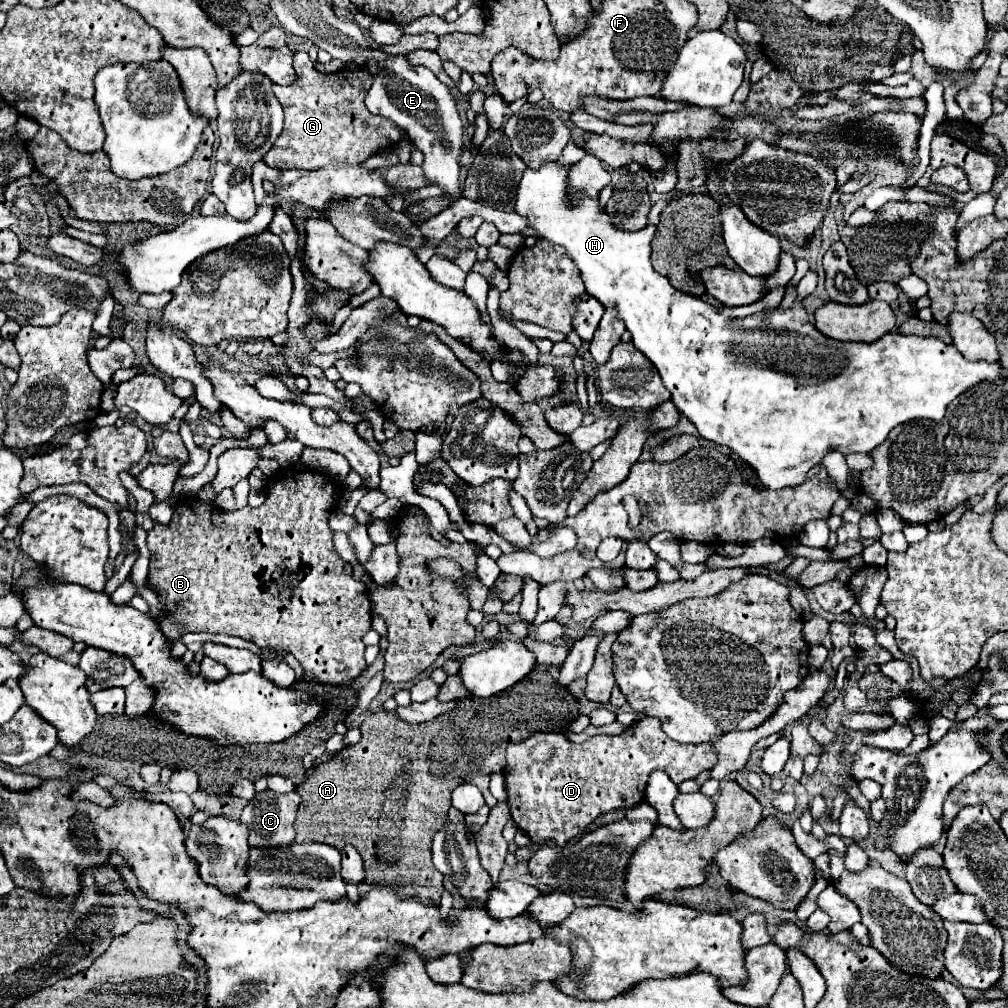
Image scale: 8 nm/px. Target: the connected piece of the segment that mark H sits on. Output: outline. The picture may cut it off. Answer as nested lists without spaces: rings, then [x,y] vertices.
[[[544,163],[538,169],[526,167],[518,191],[516,191],[516,205],[514,211],[518,215],[528,217],[528,227],[532,227],[536,233],[540,233],[544,239],[562,245],[566,249],[566,253],[572,257],[572,261],[578,265],[580,273],[582,273],[582,281],[586,285],[586,291],[596,297],[604,307],[612,307],[616,311],[616,317],[620,321],[626,323],[626,329],[632,333],[632,343],[654,363],[654,367],[658,369],[666,389],[672,393],[672,403],[678,407],[678,411],[682,411],[698,429],[698,433],[704,439],[710,439],[714,443],[720,445],[728,445],[742,461],[746,461],[748,465],[754,467],[754,471],[758,473],[760,481],[768,487],[768,489],[782,489],[782,487],[794,487],[800,485],[806,479],[806,473],[820,463],[820,459],[824,457],[826,451],[836,449],[842,455],[848,453],[870,453],[874,447],[878,447],[880,443],[886,441],[888,433],[896,427],[902,425],[906,421],[912,419],[932,419],[932,421],[940,421],[944,417],[946,405],[950,405],[958,395],[962,395],[964,391],[968,391],[970,387],[982,383],[982,381],[998,381],[1006,377],[1006,371],[1002,369],[1000,361],[988,363],[988,361],[968,361],[964,355],[960,355],[960,351],[954,345],[946,345],[942,339],[936,337],[916,337],[916,335],[902,335],[902,333],[886,333],[884,337],[880,337],[874,343],[858,343],[858,341],[836,341],[830,339],[826,335],[822,335],[806,317],[804,307],[800,305],[800,299],[804,299],[806,295],[814,293],[816,285],[818,285],[818,275],[814,271],[808,271],[804,275],[804,279],[798,283],[798,299],[792,305],[790,311],[782,311],[782,313],[772,313],[768,317],[764,317],[764,313],[756,313],[744,319],[728,319],[722,313],[718,313],[716,309],[712,309],[706,301],[702,301],[700,297],[692,297],[688,293],[682,293],[678,289],[674,289],[668,279],[660,273],[656,273],[652,269],[651,263],[651,242],[657,229],[657,225],[647,225],[639,231],[624,231],[618,229],[612,223],[612,217],[608,217],[606,209],[600,207],[600,195],[596,197],[588,197],[584,193],[584,189],[572,189],[572,185],[568,185],[568,171],[572,169],[572,165],[558,165],[558,163]]]

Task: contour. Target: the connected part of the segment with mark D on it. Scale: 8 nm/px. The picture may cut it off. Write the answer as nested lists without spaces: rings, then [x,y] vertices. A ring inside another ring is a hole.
[[[644,717],[638,723],[630,725],[620,735],[594,735],[580,745],[572,743],[562,733],[538,733],[522,743],[508,745],[506,761],[508,763],[504,769],[504,779],[506,779],[508,805],[514,823],[536,843],[544,843],[546,839],[556,839],[558,845],[564,845],[568,839],[582,835],[584,829],[598,815],[610,809],[624,809],[624,807],[628,809],[644,801],[644,789],[652,769],[664,769],[670,775],[670,779],[678,785],[686,779],[694,779],[702,771],[708,771],[716,763],[716,753],[710,745],[684,745],[672,741],[660,729],[658,719]]]

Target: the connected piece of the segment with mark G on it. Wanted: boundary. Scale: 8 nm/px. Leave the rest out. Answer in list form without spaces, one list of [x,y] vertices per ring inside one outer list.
[[[306,51],[294,55],[294,67],[298,81],[288,87],[274,87],[286,121],[276,145],[264,155],[266,165],[274,169],[322,169],[330,163],[358,165],[400,139],[400,129],[392,121],[368,113],[364,105],[366,89],[372,85],[372,77],[366,69],[324,75],[312,67]]]

